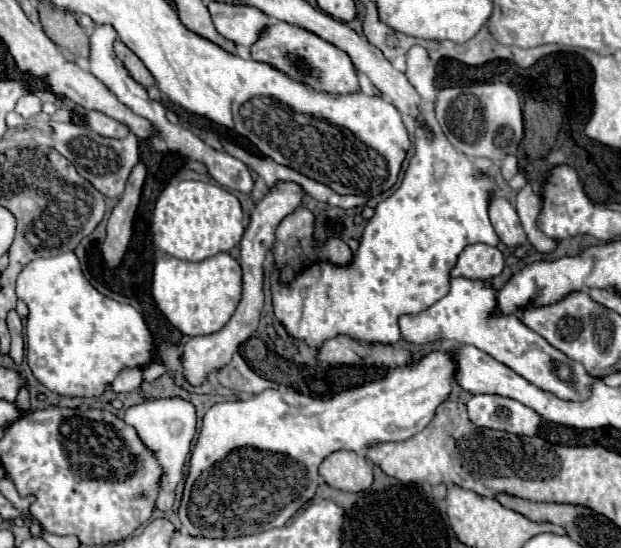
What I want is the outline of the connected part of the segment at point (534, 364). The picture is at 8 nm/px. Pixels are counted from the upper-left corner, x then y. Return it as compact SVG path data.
M452 278L450 292L438 300L428 310L416 316L400 318L400 330L404 340L414 344L426 344L434 340L454 340L458 344L472 344L498 362L512 368L516 374L526 378L536 388L550 392L566 402L584 402L592 394L592 384L596 382L584 366L570 360L564 352L548 344L540 334L528 330L516 316L490 316L496 306L496 292L480 280Z

